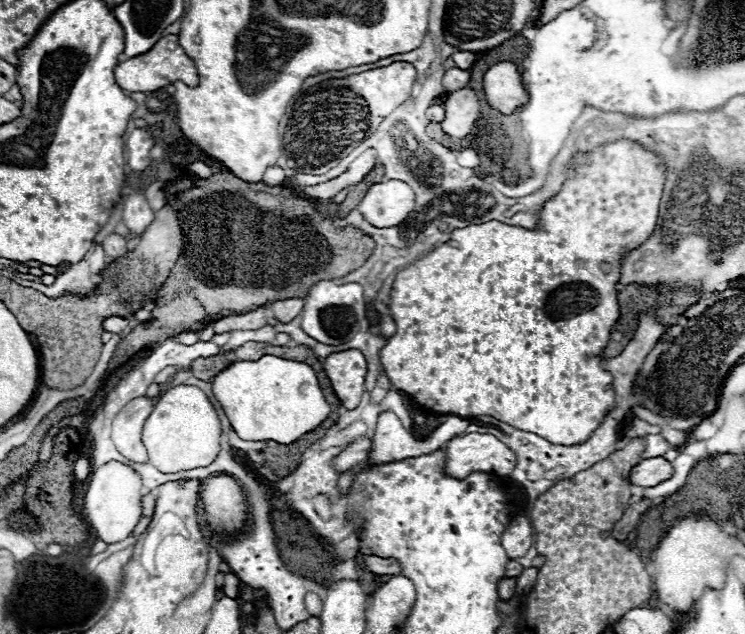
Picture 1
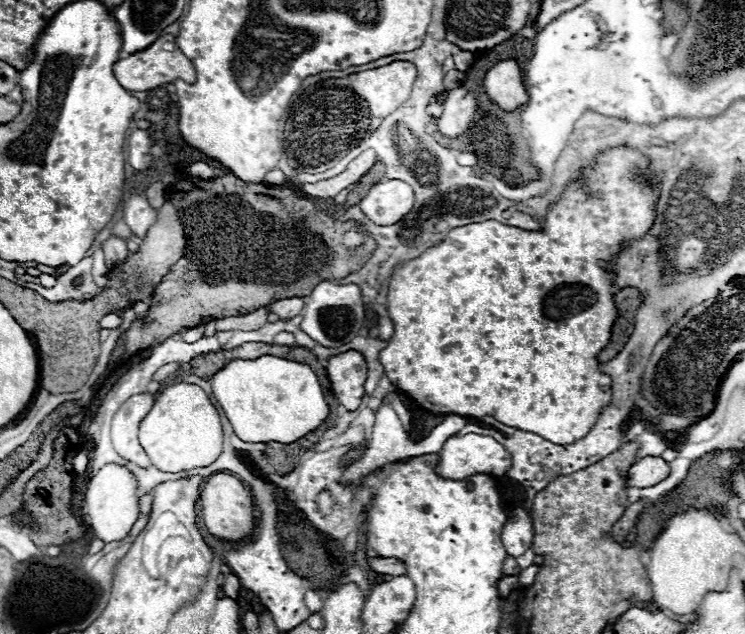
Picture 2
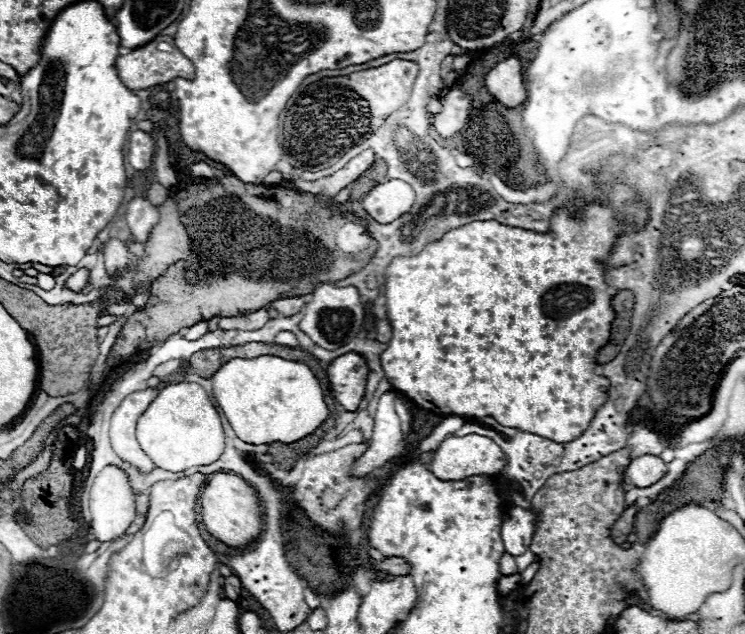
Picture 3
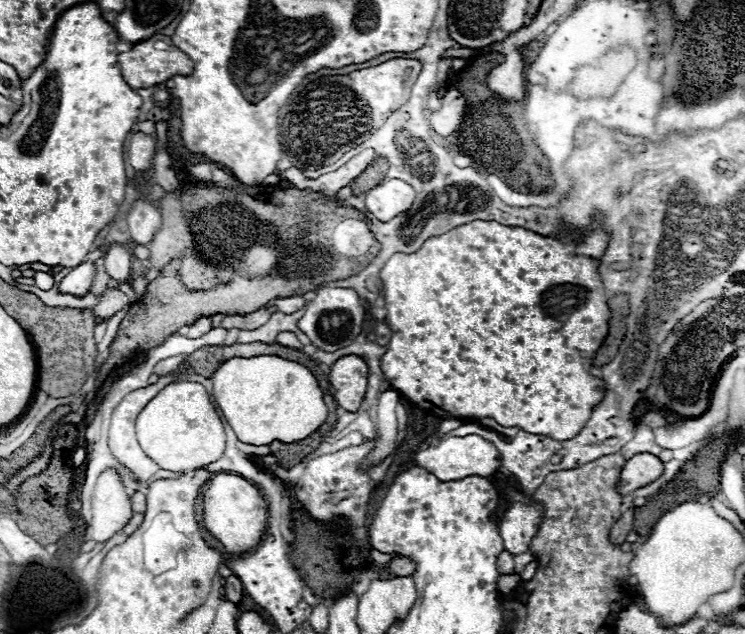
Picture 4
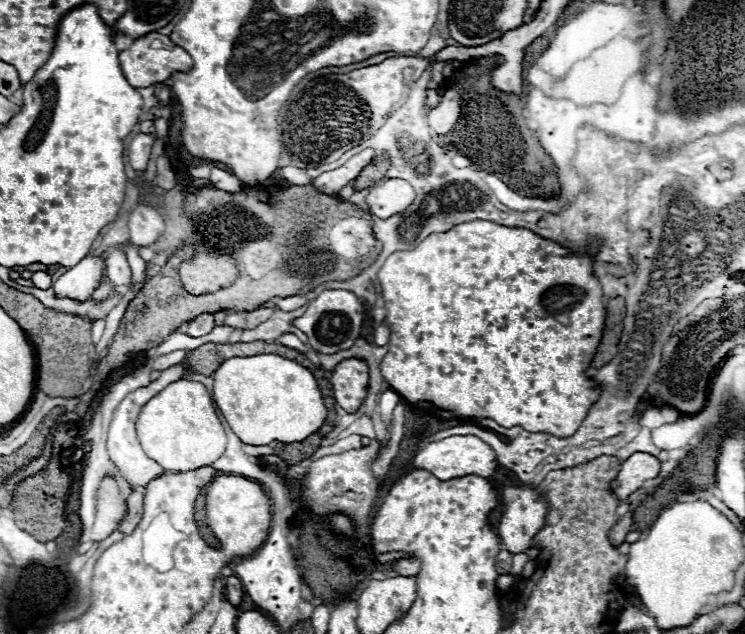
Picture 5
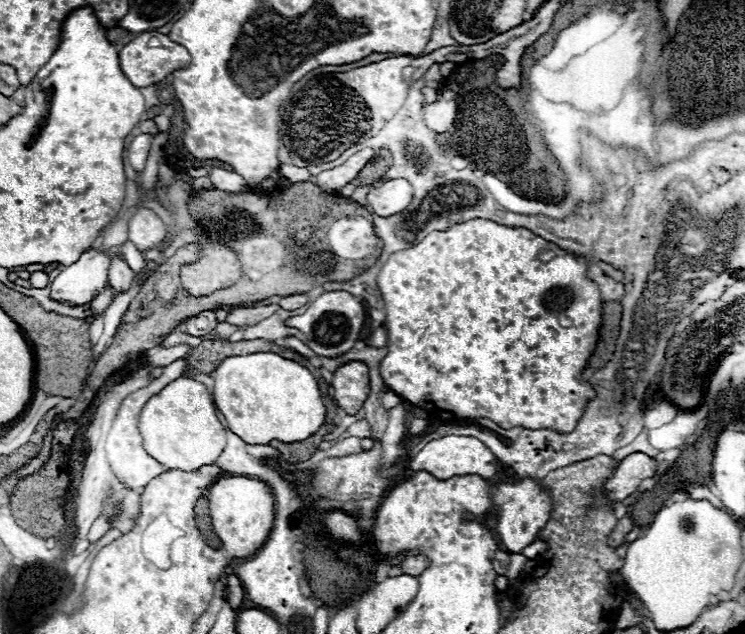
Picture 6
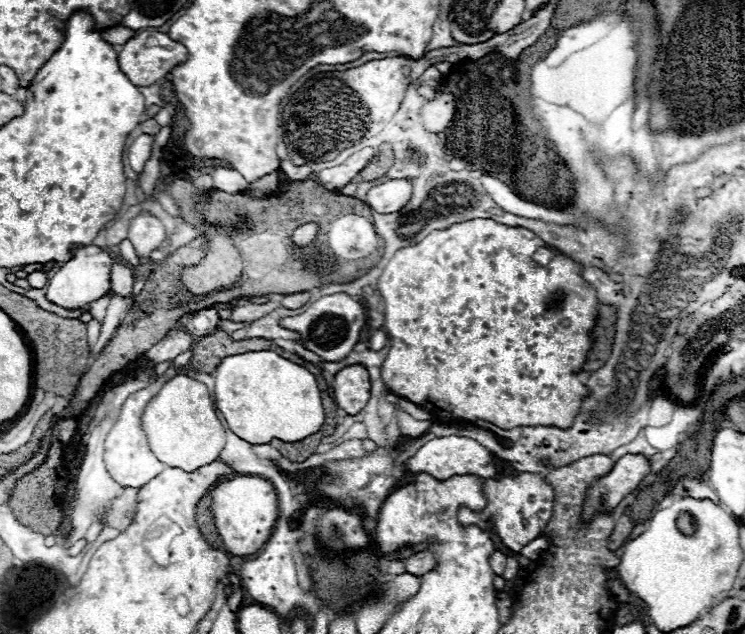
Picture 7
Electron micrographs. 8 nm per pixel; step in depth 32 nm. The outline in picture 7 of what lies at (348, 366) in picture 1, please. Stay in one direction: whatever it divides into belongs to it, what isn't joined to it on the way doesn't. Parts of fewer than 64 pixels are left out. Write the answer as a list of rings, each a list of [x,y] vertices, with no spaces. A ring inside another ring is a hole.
[[[350,366],[334,376],[336,404],[348,414],[358,414],[370,400],[370,378],[362,366]]]

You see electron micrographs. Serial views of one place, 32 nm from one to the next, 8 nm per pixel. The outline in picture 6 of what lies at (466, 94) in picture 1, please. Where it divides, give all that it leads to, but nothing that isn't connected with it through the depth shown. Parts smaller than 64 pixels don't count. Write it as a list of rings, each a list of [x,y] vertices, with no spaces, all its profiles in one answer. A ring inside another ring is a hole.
[[[446,90],[442,94],[438,94],[438,100],[432,104],[424,106],[424,122],[432,132],[446,132],[450,130],[450,126],[454,124],[458,112],[458,102],[456,102],[456,94]]]

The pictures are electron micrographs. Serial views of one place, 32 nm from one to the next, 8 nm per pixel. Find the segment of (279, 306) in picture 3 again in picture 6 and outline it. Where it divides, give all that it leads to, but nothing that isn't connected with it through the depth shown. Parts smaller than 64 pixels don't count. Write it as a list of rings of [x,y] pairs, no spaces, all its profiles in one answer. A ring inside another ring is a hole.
[[[292,294],[292,296],[280,298],[280,308],[284,308],[284,310],[296,310],[296,308],[304,306],[306,302],[308,302],[308,294]]]

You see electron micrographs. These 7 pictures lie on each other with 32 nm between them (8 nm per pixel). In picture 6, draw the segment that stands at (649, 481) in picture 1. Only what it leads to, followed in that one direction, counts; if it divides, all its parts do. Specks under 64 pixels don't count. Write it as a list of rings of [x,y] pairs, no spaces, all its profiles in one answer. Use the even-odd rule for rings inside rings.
[[[630,454],[618,462],[616,472],[604,482],[604,492],[612,504],[622,502],[628,494],[632,494],[640,482],[648,476],[654,476],[654,460],[646,454]]]

